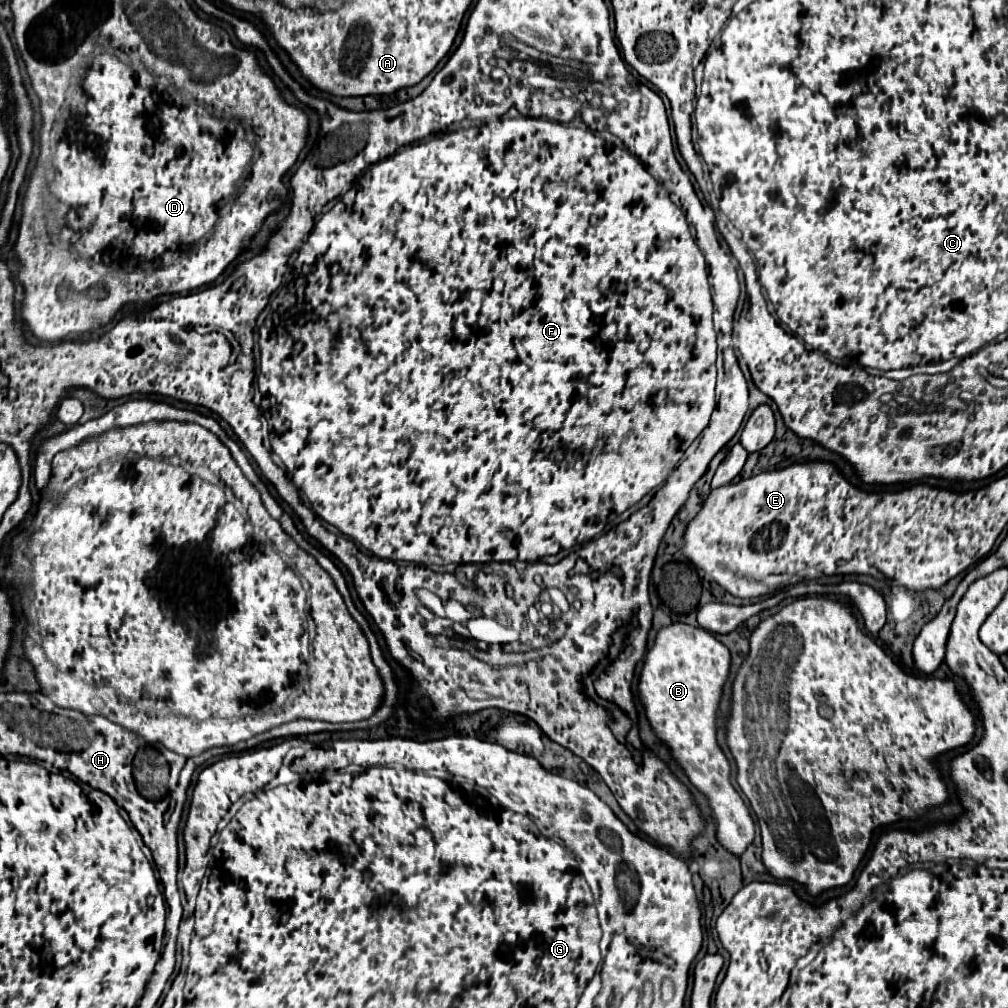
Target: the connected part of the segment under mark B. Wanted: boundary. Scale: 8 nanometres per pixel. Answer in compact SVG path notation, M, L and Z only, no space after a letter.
M673 623L657 633L655 645L647 651L639 695L657 737L671 747L691 783L709 797L717 821L717 839L725 849L741 855L755 837L755 821L731 785L731 763L717 743L717 711L729 671L731 653L721 641L701 627Z

